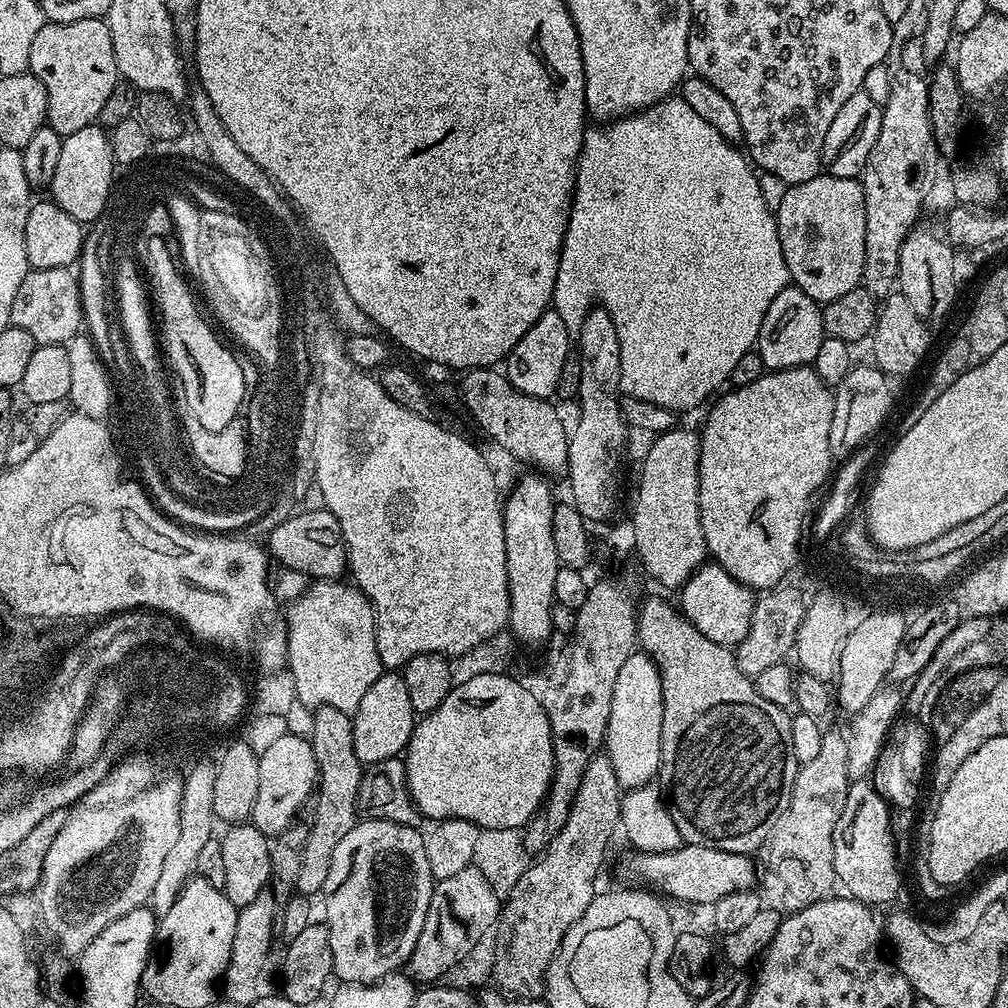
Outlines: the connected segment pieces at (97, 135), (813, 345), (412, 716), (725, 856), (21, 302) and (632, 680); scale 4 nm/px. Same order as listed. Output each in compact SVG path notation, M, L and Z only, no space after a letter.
M99 123L82 126L74 134L64 137L62 155L54 169L54 178L50 189L50 198L70 218L79 220L81 225L88 226L99 218L100 205L104 201L104 192L114 186L112 175L118 171L118 165L112 153L112 138Z
M789 286L781 290L774 302L770 302L770 310L766 310L766 318L762 318L762 330L758 330L755 351L759 352L768 370L812 366L825 335L821 305L801 288Z
M396 670L385 671L363 694L352 716L354 754L358 754L360 763L365 766L397 759L407 749L417 719L418 713L410 706L410 693L406 691L403 675Z
M681 843L680 847L669 852L628 850L620 860L620 876L632 883L629 885L651 886L657 893L665 897L673 896L684 904L711 906L718 902L718 898L749 891L757 883L758 877L756 878L756 872L752 869L752 859L751 855L742 852L727 852L710 846Z
M71 267L67 268L33 268L27 274L26 278L22 278L22 286L18 286L18 294L14 294L14 306L12 307L11 327L26 330L26 334L30 334L30 338L34 338L37 344L63 344L67 345L68 341L73 340L81 335L82 325L84 323L84 315L82 314L82 302L80 301L80 281L77 273Z
M637 650L622 662L622 670L618 670L614 698L610 698L610 722L603 743L621 789L641 788L657 779L661 742L662 678L656 663L644 651Z

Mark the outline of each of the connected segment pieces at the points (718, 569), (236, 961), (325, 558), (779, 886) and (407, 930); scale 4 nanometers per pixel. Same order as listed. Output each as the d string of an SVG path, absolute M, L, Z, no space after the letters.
M706 562L679 589L679 611L697 630L706 634L710 642L718 642L724 648L735 649L750 630L750 618L754 614L758 596L753 589L735 580L728 571L715 562Z
M271 891L260 892L254 902L237 911L234 946L230 946L230 962L222 977L222 996L230 1003L247 1006L250 1002L260 999L260 979L264 976L264 967L267 966L268 955L272 952L272 935L277 935L277 932L278 905Z
M322 507L313 512L297 511L281 524L272 528L268 536L266 551L280 568L302 570L313 581L336 580L345 575L348 567L348 550L344 546L344 535L340 533L338 518Z
M827 725L817 758L797 769L790 806L774 826L766 846L772 880L762 880L759 885L763 907L781 914L797 912L825 899L835 889L838 881L834 870L833 832L852 783L846 766L848 749L845 731Z
M364 818L357 822L350 834L345 834L342 842L334 846L334 858L330 862L330 874L326 874L323 890L323 919L330 934L335 979L344 984L376 984L407 965L423 930L433 887L424 838L416 828L389 820Z

